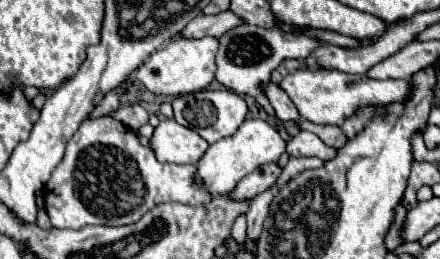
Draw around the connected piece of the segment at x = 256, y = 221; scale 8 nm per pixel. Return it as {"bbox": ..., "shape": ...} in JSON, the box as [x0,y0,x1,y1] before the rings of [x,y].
{"bbox":[246,185,278,241],"shape":[[[272,185],[264,193],[260,193],[256,199],[252,199],[250,209],[246,213],[246,219],[248,219],[248,237],[252,241],[258,239],[258,235],[262,231],[262,223],[264,223],[264,219],[268,215],[268,207],[270,207],[270,203],[272,203],[272,199],[276,195],[278,195],[278,185]]]}

